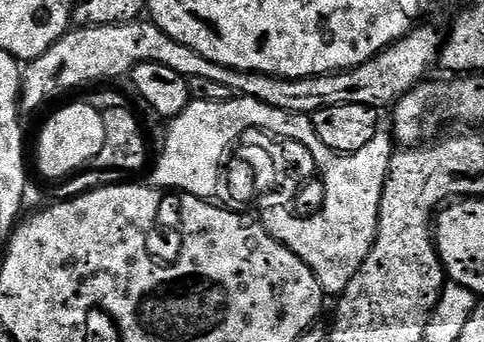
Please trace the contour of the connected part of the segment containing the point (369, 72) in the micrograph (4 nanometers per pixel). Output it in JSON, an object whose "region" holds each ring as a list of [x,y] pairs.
{"region":[[[136,20],[121,26],[81,26],[68,29],[53,44],[53,48],[49,48],[49,52],[41,52],[41,56],[26,63],[19,84],[19,100],[24,111],[35,110],[66,90],[75,90],[86,82],[103,82],[106,78],[119,78],[122,74],[124,77],[130,75],[137,64],[152,62],[173,68],[173,72],[185,79],[213,80],[231,89],[235,96],[252,98],[269,108],[290,114],[310,116],[321,112],[321,108],[337,108],[337,104],[361,104],[383,112],[394,107],[401,96],[424,81],[431,69],[436,69],[445,34],[435,26],[423,25],[416,25],[411,33],[388,50],[381,51],[372,62],[351,70],[308,78],[274,78],[268,74],[213,64],[199,52],[193,52],[193,48],[185,48],[185,44],[173,40],[173,36],[150,20]]]}

